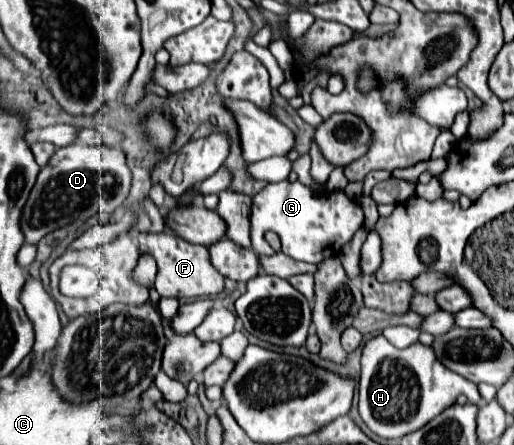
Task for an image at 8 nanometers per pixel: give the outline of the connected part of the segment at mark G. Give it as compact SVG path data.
M300 181L290 183L268 183L254 199L252 199L252 249L258 255L274 255L276 251L264 239L266 231L274 231L280 237L282 253L304 263L322 263L328 257L340 253L340 249L352 239L352 235L364 225L364 213L358 201L350 199L344 191L324 191L314 193Z

